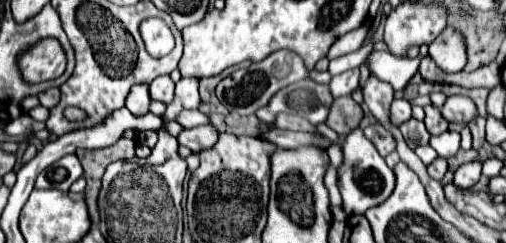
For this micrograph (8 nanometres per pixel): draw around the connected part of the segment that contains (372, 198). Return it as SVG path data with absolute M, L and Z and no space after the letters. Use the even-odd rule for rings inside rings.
M362 129L352 131L344 145L344 163L338 169L338 185L342 181L342 199L344 199L344 211L348 215L354 213L366 213L370 207L382 205L394 191L396 185L396 175L394 171L386 165L386 161L378 155L376 147L364 137ZM342 175L342 177L340 177Z

